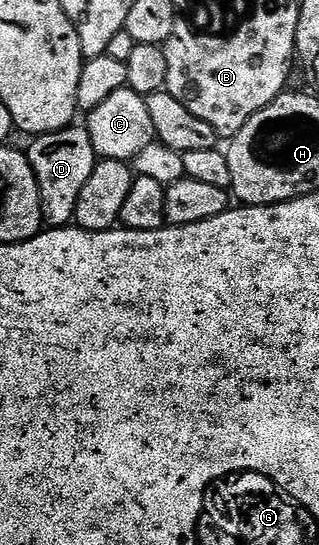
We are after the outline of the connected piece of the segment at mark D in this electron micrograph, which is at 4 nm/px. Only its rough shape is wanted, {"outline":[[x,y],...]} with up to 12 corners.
{"outline":[[86,128],[26,150],[51,227],[74,222],[96,163]]}

